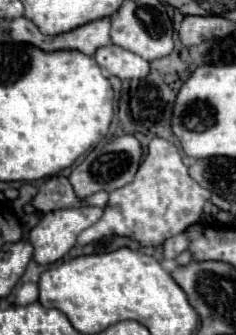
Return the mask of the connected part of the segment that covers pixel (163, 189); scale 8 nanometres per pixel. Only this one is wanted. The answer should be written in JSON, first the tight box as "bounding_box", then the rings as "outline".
{"bounding_box":[78,139,210,247],"outline":[[[152,139],[148,153],[136,173],[136,179],[126,187],[112,191],[104,215],[98,223],[78,235],[80,245],[100,241],[110,235],[124,235],[138,241],[142,247],[160,245],[168,237],[184,233],[188,225],[196,223],[202,215],[204,203],[210,199],[210,191],[200,187],[182,163],[180,151],[166,139]]]}

